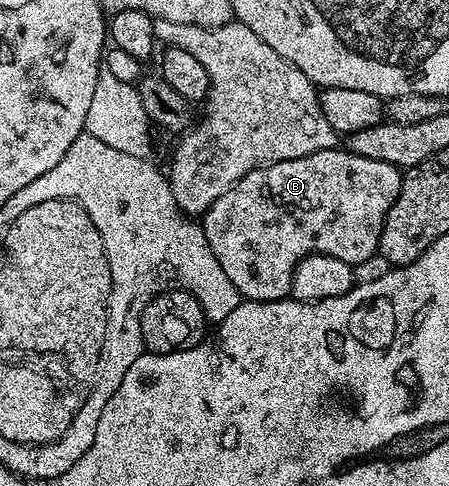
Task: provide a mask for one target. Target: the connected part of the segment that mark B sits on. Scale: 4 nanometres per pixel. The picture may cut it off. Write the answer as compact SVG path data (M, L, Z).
M347 149L310 153L306 157L298 157L290 161L278 161L246 173L246 177L242 177L242 181L238 181L229 191L222 193L222 197L218 197L218 201L214 201L214 205L210 205L210 209L204 212L202 226L211 252L214 253L215 257L218 257L218 265L222 265L226 277L230 277L230 281L234 281L234 289L239 295L245 300L278 301L289 298L292 290L293 269L296 267L297 261L305 259L308 255L329 255L330 257L338 257L338 261L346 261L355 265L377 254L380 249L380 234L384 228L386 213L390 213L390 205L394 205L394 201L398 197L401 178L401 168L390 165L386 161L374 161L370 157L358 157Z

